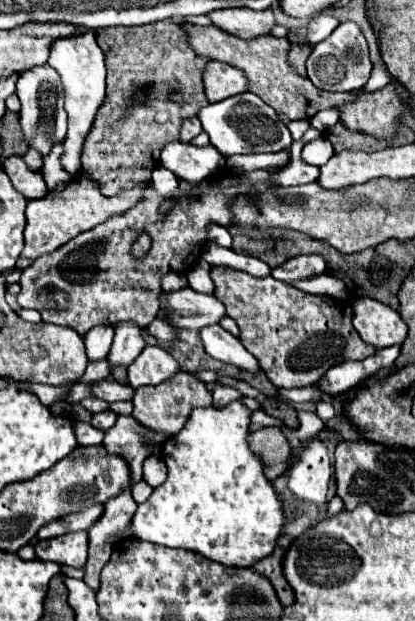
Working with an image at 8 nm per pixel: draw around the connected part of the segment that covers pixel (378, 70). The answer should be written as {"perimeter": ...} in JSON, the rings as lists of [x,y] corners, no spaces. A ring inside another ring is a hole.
{"perimeter":[[[374,65],[369,81],[363,87],[364,91],[375,91],[383,88],[389,83],[389,74],[383,68],[378,65]]]}

